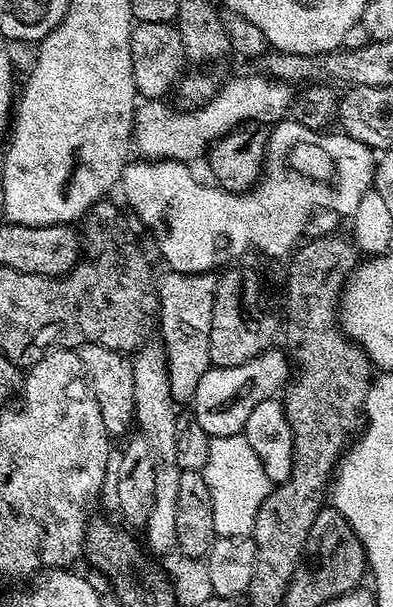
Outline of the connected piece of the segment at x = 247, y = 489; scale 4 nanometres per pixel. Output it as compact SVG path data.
M241 434L230 437L214 437L208 442L208 461L202 475L210 486L210 498L214 502L214 530L217 536L251 536L258 510L274 484L268 479L258 454Z

